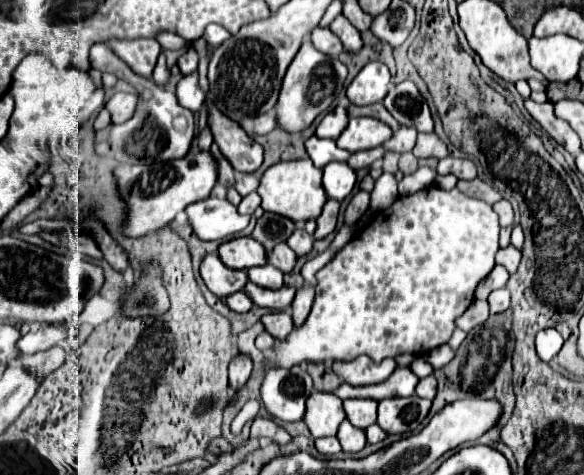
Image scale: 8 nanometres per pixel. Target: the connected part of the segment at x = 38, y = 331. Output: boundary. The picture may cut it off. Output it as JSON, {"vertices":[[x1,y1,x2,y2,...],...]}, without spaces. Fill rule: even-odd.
{"vertices":[[33,326,21,340,17,342,17,348,21,354,33,354,39,350,49,350,51,346,61,344,67,338,69,330,65,326]]}

